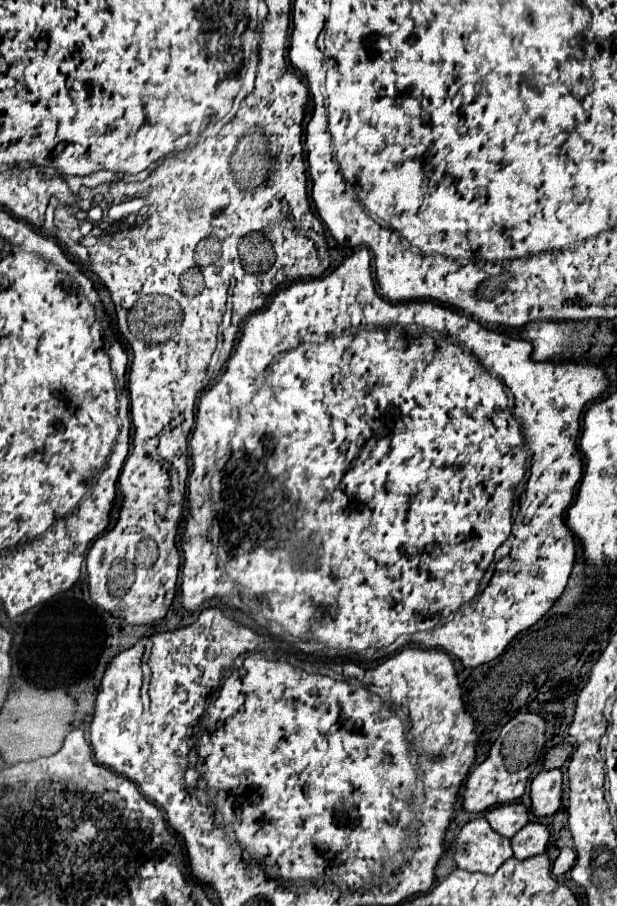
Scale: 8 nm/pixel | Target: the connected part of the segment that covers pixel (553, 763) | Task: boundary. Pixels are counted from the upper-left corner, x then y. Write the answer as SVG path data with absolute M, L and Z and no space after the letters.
M562 743L562 745L554 745L552 749L548 749L546 753L546 759L544 759L544 769L556 769L556 767L562 767L568 757L572 755L572 745L570 743Z

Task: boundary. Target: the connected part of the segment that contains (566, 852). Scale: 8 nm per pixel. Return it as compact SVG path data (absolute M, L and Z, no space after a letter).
M564 847L564 849L560 851L560 855L558 855L558 859L556 859L554 865L552 865L552 873L554 873L554 875L562 875L562 873L570 871L570 869L574 867L574 861L576 861L574 849Z

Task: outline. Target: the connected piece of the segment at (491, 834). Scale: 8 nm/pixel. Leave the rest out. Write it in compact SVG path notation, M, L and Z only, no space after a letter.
M484 817L466 823L456 837L456 865L466 871L496 873L510 859L512 845L508 837L496 833Z

